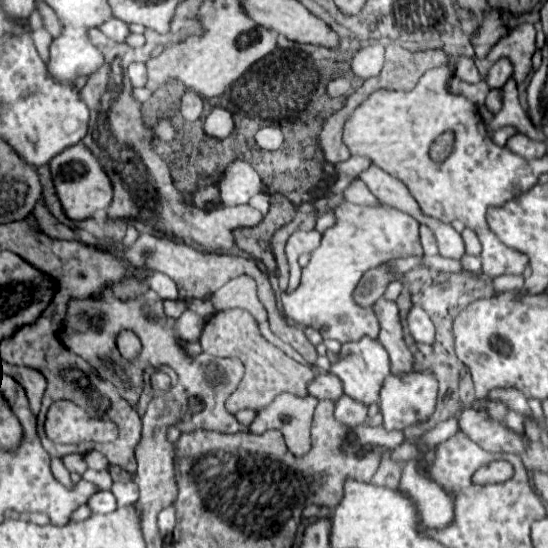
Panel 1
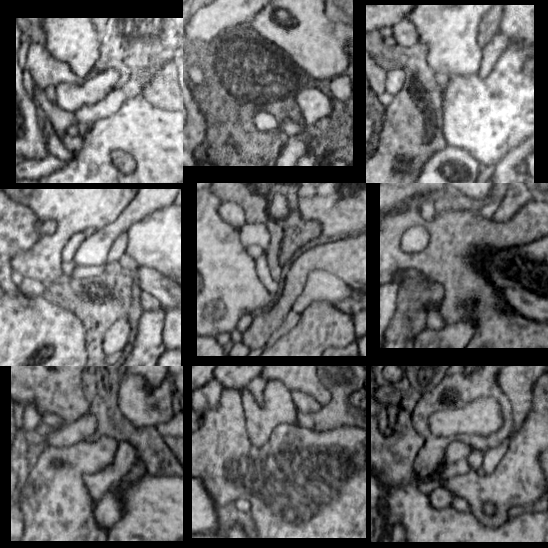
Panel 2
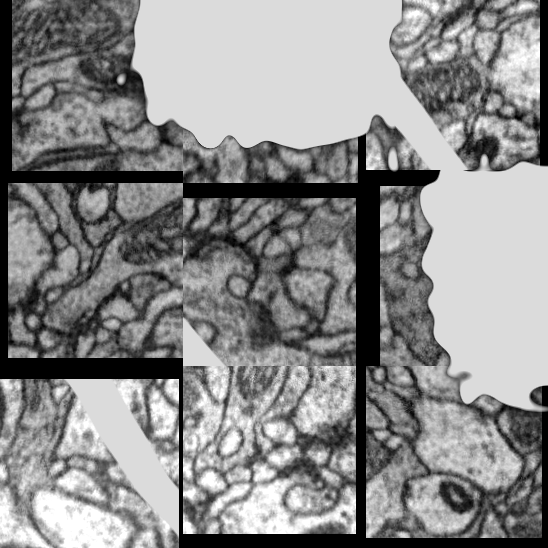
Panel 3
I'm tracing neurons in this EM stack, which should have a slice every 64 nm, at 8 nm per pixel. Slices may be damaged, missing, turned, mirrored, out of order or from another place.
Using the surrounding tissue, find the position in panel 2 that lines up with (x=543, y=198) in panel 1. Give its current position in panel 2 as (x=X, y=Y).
(x=1, y=203)

